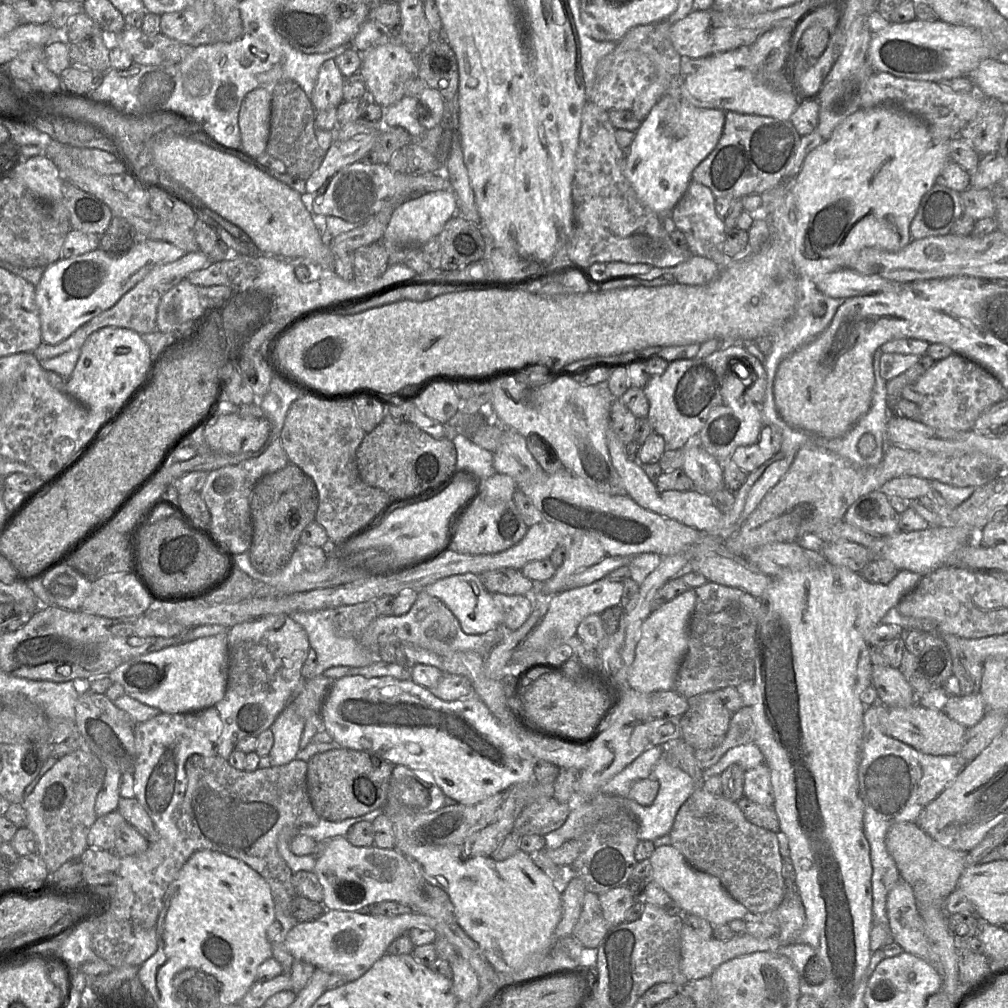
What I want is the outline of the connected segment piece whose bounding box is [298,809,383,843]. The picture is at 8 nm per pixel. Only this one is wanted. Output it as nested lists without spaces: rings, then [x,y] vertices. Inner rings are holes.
[[[383,809],[373,810],[365,815],[348,818],[339,822],[332,822],[320,818],[314,826],[303,827],[298,829],[299,835],[306,835],[313,838],[317,843],[320,841],[330,840],[334,837],[345,837],[349,829],[360,821],[369,821],[374,819],[383,812]]]

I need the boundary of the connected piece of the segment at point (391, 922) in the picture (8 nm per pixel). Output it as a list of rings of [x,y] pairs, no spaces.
[[[329,910],[316,920],[298,922],[286,934],[284,945],[294,959],[309,962],[330,974],[342,975],[351,982],[364,975],[387,954],[388,947],[396,938],[421,925],[428,925],[436,931],[437,922],[430,916],[416,912],[387,917]]]

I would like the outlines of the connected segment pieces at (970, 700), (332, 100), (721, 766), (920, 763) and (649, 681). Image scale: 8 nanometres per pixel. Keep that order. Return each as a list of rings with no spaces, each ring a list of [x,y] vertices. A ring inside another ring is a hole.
[[[980,692],[950,695],[943,712],[968,729],[982,720],[986,713],[986,706]]]
[[[333,59],[320,67],[310,101],[316,112],[338,107],[343,102],[344,76]]]
[[[756,744],[740,745],[729,749],[716,764],[704,769],[703,777],[707,779],[715,775],[720,775],[733,764],[738,764],[745,770],[748,770],[763,763],[765,763],[765,757]]]
[[[879,700],[864,710],[862,755],[857,775],[863,800],[863,831],[870,846],[873,925],[888,928],[887,897],[900,875],[886,847],[887,833],[896,823],[915,823],[921,811],[945,790],[966,763],[958,754],[923,753],[884,733],[878,723],[878,704],[881,704]]]
[[[689,589],[651,611],[641,626],[635,658],[628,671],[628,686],[643,694],[674,691],[676,674],[688,646],[688,624],[696,604],[696,593]]]

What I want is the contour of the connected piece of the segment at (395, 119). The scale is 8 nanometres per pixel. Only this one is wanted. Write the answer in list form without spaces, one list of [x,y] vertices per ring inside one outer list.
[[[404,96],[400,101],[385,109],[383,125],[385,127],[401,127],[411,135],[419,137],[426,129],[417,118],[419,96]]]

